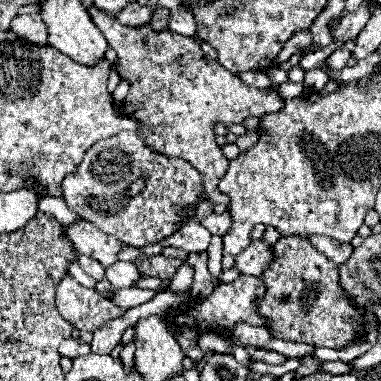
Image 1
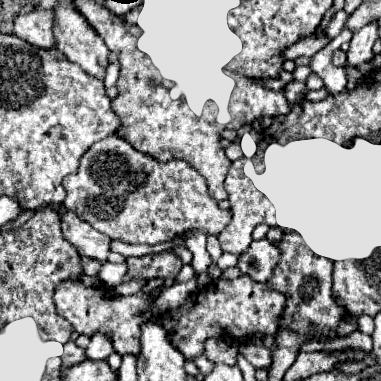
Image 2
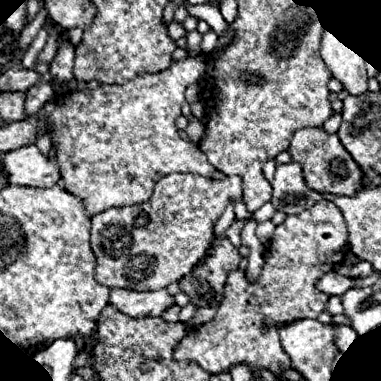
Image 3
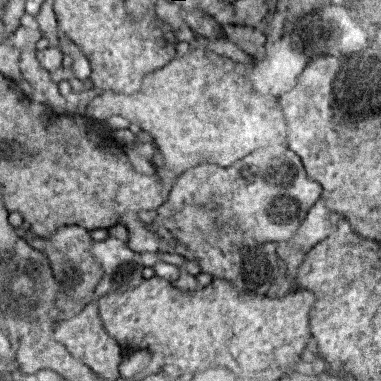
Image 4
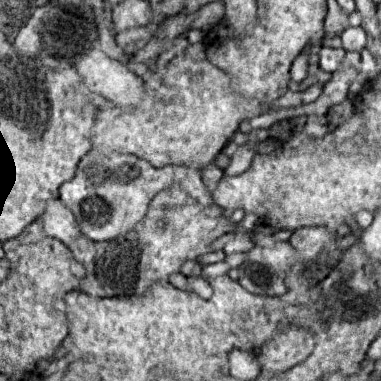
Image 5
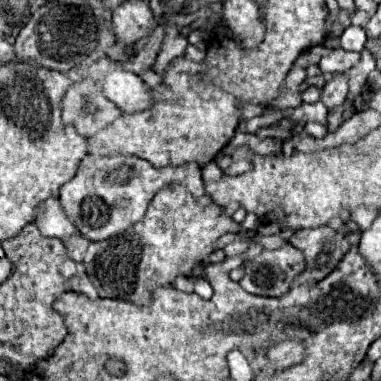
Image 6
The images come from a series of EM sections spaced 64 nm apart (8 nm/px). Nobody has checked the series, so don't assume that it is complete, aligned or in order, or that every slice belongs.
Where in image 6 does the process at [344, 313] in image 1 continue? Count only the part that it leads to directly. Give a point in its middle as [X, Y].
[323, 248]

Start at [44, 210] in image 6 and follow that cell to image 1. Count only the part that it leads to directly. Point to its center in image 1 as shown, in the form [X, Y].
[88, 241]

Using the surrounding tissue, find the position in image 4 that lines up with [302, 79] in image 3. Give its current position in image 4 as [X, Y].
[32, 192]

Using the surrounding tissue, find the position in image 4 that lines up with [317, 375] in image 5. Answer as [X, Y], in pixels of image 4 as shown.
[63, 375]

